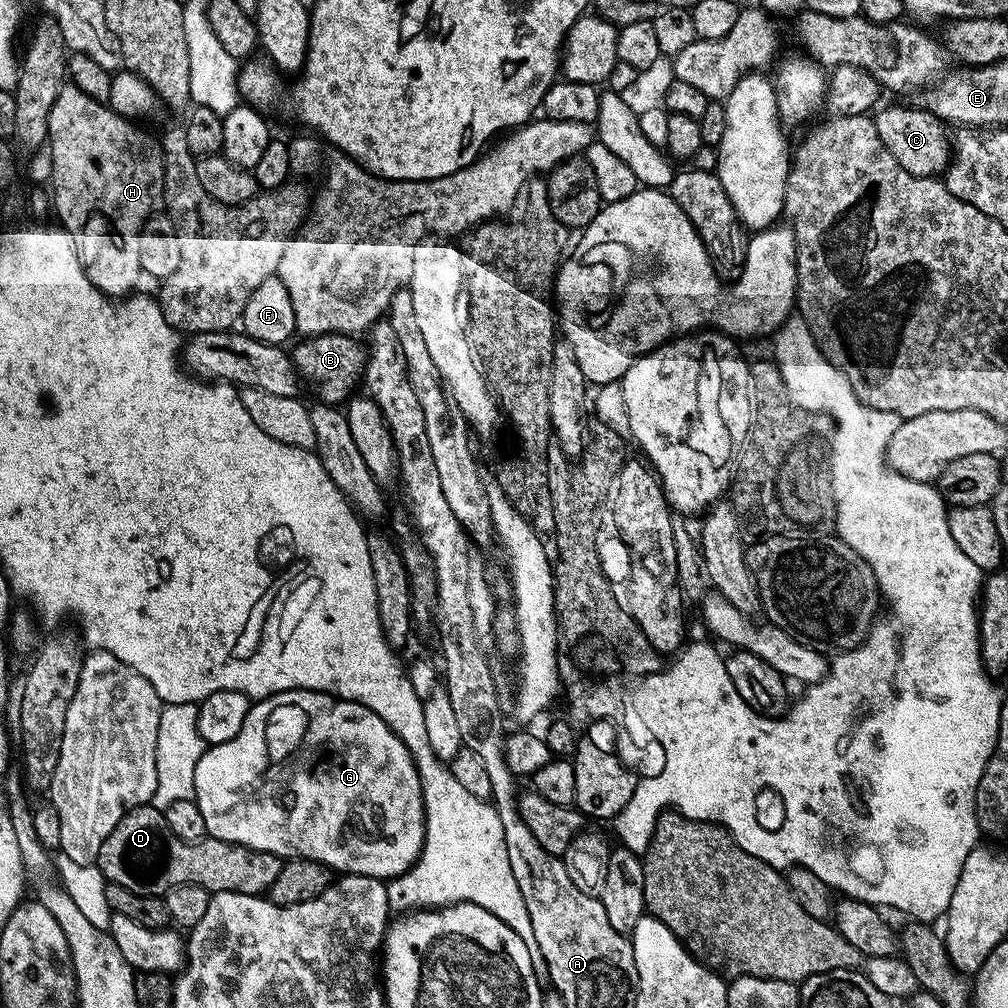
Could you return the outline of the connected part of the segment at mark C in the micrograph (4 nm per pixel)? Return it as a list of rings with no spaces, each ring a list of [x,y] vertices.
[[[886,104],[877,107],[874,112],[878,138],[882,138],[886,150],[898,158],[898,166],[902,166],[902,170],[915,176],[939,177],[950,159],[949,129],[944,129],[947,127],[940,117],[923,106],[911,108],[908,104]]]

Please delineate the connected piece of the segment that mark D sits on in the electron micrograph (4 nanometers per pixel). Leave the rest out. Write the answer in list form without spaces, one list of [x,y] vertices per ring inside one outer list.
[[[151,803],[140,804],[137,808],[128,809],[128,813],[110,830],[110,834],[102,842],[100,853],[96,855],[96,864],[107,883],[126,886],[126,890],[134,890],[134,894],[164,897],[174,886],[193,884],[202,886],[207,892],[233,892],[234,894],[250,894],[264,896],[274,884],[274,878],[282,870],[285,861],[266,850],[254,850],[241,844],[231,844],[225,840],[205,838],[202,840],[183,840],[170,830],[163,811],[152,807]]]

